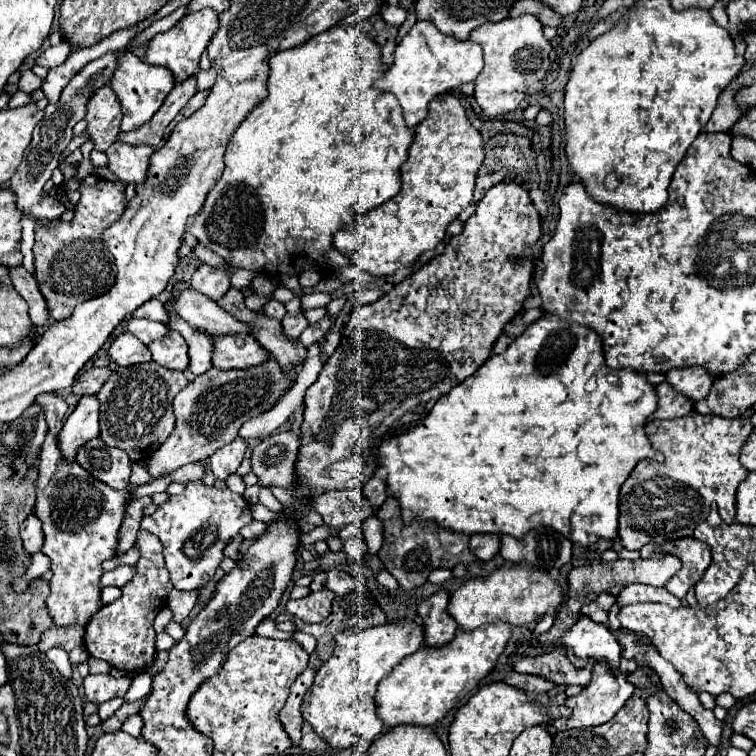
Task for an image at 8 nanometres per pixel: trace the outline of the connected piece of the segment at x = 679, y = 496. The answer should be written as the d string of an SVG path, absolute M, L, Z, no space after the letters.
M693 411L681 419L651 421L645 431L655 449L665 453L665 463L641 461L623 483L617 529L621 545L625 549L641 549L647 543L691 537L695 527L707 519L713 503L719 507L721 519L733 523L735 491L749 473L739 463L739 455L753 433L753 423L747 417L725 419Z

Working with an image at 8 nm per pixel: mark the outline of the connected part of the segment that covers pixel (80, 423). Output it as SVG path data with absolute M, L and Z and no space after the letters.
M95 395L81 397L77 409L67 417L63 429L57 435L57 447L61 457L69 463L75 461L79 449L99 435L99 401Z

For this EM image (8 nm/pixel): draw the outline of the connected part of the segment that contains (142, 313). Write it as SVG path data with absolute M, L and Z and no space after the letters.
M151 299L147 303L143 303L143 307L139 307L133 317L145 317L145 319L151 319L151 321L159 321L159 323L165 323L169 321L169 315L163 307L163 303L159 299Z

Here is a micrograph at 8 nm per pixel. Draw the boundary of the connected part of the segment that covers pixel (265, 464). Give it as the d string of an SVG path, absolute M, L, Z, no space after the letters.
M277 431L265 437L251 455L253 473L259 477L259 485L279 485L287 491L293 491L297 449L299 439L293 431Z

